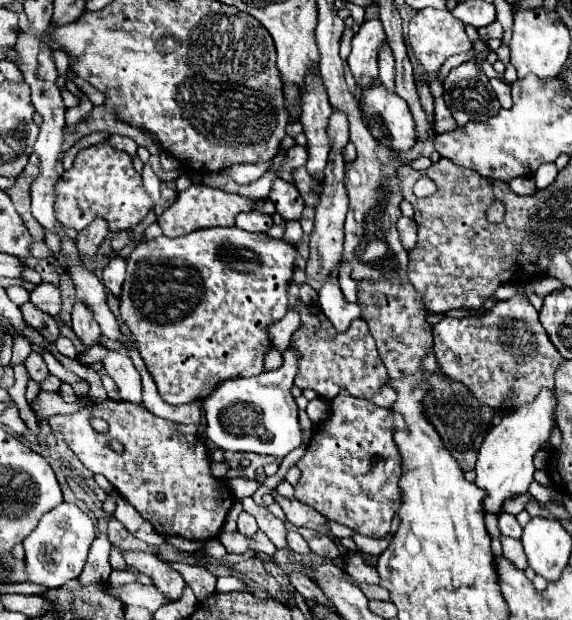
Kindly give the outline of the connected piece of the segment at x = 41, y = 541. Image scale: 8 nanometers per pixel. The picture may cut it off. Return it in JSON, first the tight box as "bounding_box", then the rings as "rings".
{"bounding_box":[24,502,94,588],"rings":[[[62,502],[60,506],[44,514],[34,532],[24,540],[28,580],[44,584],[48,588],[60,588],[64,582],[78,578],[86,564],[88,550],[94,538],[94,522],[76,504]]]}

